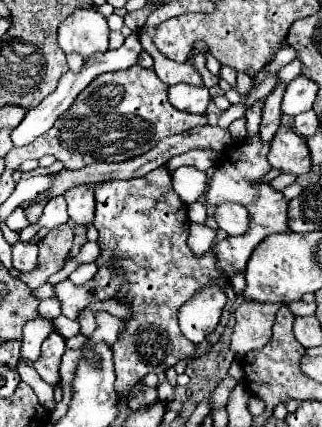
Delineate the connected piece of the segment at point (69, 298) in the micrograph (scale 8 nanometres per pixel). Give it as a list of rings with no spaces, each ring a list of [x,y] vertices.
[[[161,166],[147,176],[131,180],[111,180],[95,188],[95,228],[99,232],[101,254],[97,258],[97,274],[83,286],[75,286],[69,280],[55,286],[55,294],[61,300],[61,310],[67,318],[75,320],[87,304],[97,300],[121,298],[131,302],[131,318],[125,320],[123,332],[119,332],[113,344],[113,360],[117,374],[117,394],[121,396],[145,374],[163,374],[177,362],[195,354],[195,344],[189,342],[177,324],[179,308],[207,286],[217,286],[227,292],[227,308],[221,316],[215,332],[209,334],[207,342],[213,346],[229,320],[229,310],[235,300],[235,290],[227,282],[227,276],[217,268],[217,256],[213,248],[203,256],[193,254],[187,244],[189,218],[187,204],[175,194],[169,172]]]

